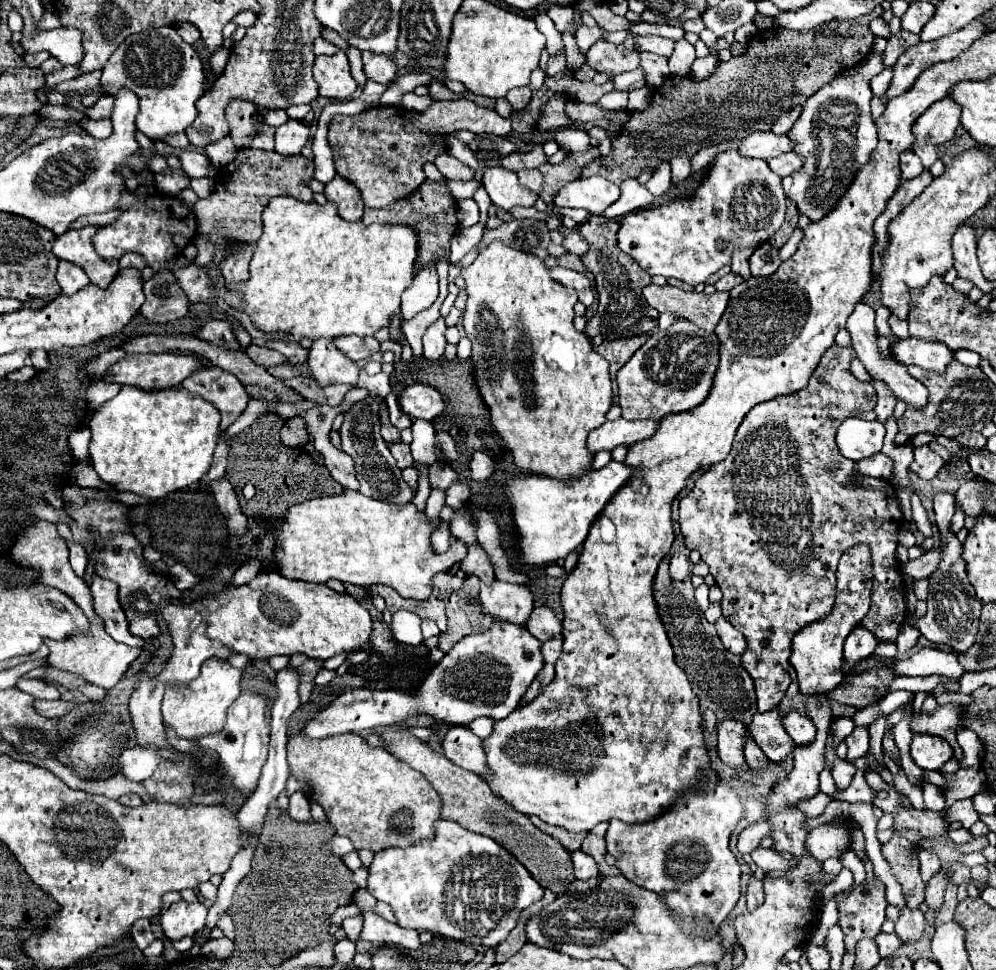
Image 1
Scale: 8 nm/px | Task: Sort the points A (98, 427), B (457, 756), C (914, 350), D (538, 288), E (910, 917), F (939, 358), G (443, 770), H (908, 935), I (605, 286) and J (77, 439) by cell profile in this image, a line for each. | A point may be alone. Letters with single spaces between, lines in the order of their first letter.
A
B
C F
D
E H
G
I
J

